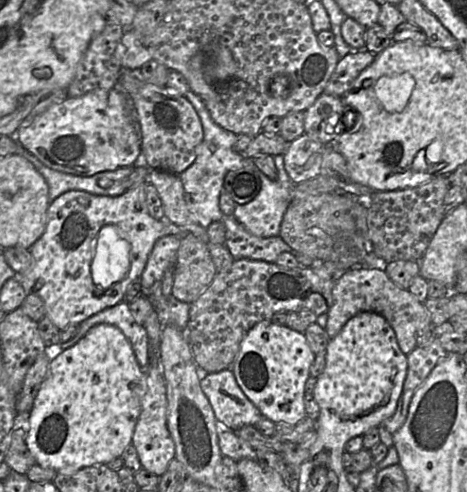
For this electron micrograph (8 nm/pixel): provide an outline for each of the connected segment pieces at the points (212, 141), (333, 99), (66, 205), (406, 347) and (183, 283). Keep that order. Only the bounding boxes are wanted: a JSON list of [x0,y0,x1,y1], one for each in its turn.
[[178,90,252,228],[304,92,345,144],[17,183,187,331],[325,267,433,355],[172,233,217,303]]

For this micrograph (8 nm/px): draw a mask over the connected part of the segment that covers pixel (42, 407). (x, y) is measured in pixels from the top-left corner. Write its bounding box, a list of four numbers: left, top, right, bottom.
[26,323,146,474]

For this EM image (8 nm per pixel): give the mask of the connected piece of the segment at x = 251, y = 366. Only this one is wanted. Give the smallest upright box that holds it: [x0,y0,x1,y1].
[231,321,315,425]

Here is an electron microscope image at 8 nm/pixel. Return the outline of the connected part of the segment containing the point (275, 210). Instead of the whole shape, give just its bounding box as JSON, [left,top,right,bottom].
[234,172,292,238]

